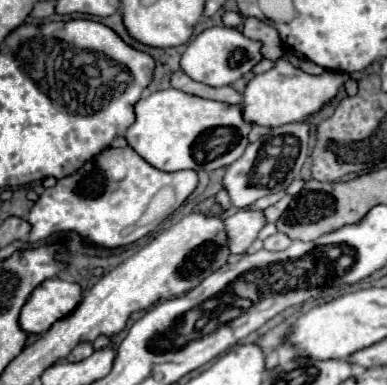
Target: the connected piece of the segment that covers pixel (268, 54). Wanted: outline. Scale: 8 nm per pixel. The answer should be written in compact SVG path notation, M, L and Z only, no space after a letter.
M248 16L244 20L244 28L242 32L252 38L262 42L262 54L264 58L276 60L282 56L282 42L280 42L280 34L276 32L276 28L272 28L270 24L264 24L262 20L256 20L254 16Z

